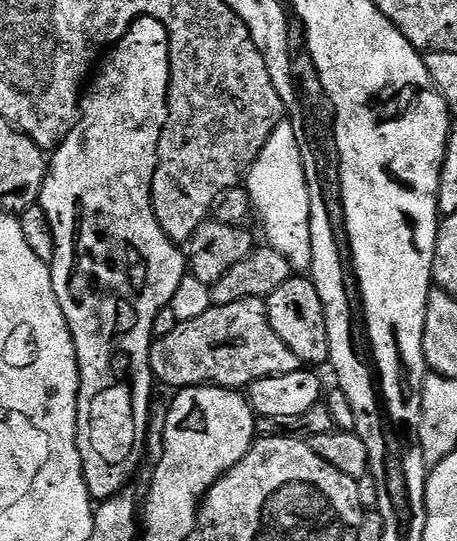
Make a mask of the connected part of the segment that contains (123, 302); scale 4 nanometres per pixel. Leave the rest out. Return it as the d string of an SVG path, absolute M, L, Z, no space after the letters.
M140 16L128 28L128 33L113 44L103 57L98 71L91 77L90 87L81 95L80 110L76 124L70 134L60 143L59 148L51 153L48 160L48 173L44 176L44 185L40 191L39 205L46 210L46 218L50 218L50 230L54 234L54 258L51 262L54 294L58 298L58 306L62 306L62 314L70 326L70 334L74 338L74 350L78 358L80 371L80 389L78 390L78 418L76 419L76 441L78 454L84 463L86 486L93 501L109 500L114 494L129 487L131 478L137 471L138 464L132 461L136 452L136 443L145 439L148 430L148 414L154 399L152 384L154 377L150 366L150 349L152 349L154 318L158 312L168 306L174 298L174 292L186 275L186 256L178 249L177 241L171 240L162 230L152 205L152 183L156 169L158 142L162 138L162 130L168 117L168 83L170 82L170 42L168 31L162 22L149 16Z

